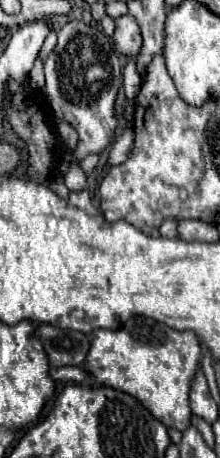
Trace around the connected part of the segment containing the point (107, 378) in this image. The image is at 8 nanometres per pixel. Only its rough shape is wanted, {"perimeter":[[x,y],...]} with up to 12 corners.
{"perimeter":[[132,316],[94,330],[86,370],[166,428],[190,426],[194,332]]}

